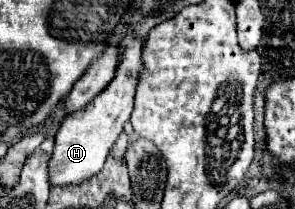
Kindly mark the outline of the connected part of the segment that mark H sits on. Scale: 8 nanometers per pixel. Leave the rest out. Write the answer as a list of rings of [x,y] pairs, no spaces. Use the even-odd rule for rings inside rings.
[[[133,31],[123,37],[123,45],[119,45],[121,59],[115,69],[115,77],[111,83],[79,113],[63,119],[57,135],[55,149],[49,159],[49,181],[51,185],[77,185],[91,179],[105,165],[105,159],[115,145],[117,137],[123,133],[123,125],[131,119],[135,91],[143,77],[143,47],[147,39],[139,39]]]

